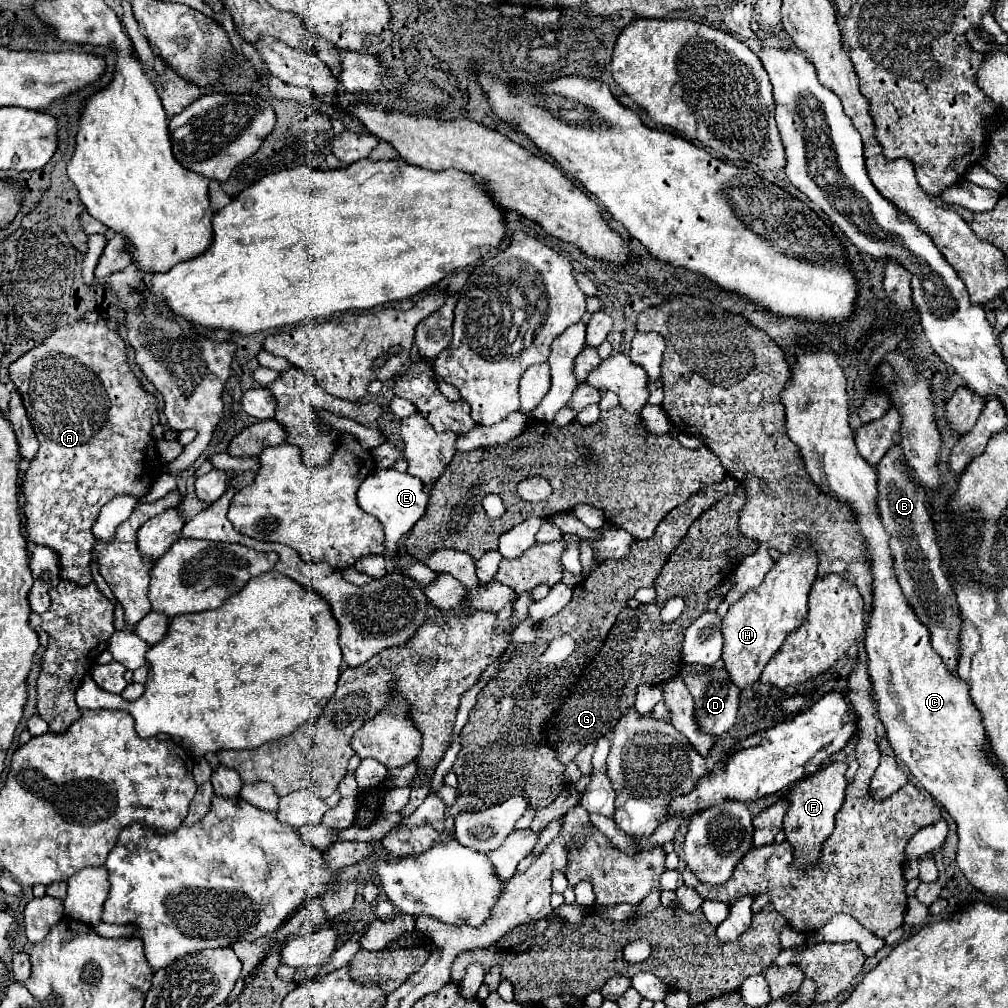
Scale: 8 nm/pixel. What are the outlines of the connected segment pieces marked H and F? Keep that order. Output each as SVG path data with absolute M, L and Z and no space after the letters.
M797 543L795 551L789 551L789 555L781 555L781 559L775 561L773 569L765 575L763 585L747 591L741 601L729 607L721 625L725 635L722 659L731 683L739 689L753 687L767 661L807 617L807 595L817 579L817 565L815 549L807 543Z
M831 763L825 769L813 773L811 777L799 781L789 791L791 807L783 819L783 831L785 831L785 839L793 847L797 869L807 869L817 865L819 853L823 849L823 841L833 833L835 815L839 813L845 799L845 787L847 787L845 771L847 771L847 763Z

